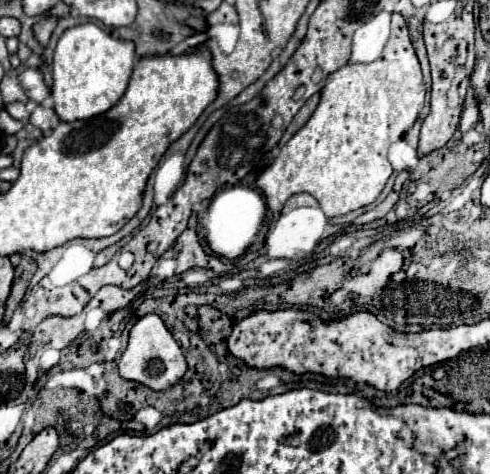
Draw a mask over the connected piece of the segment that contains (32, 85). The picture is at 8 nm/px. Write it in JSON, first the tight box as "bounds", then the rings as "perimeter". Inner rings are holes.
{"bounds":[20,69,50,105],"perimeter":[[[20,69],[20,83],[28,99],[32,99],[38,105],[50,95],[50,89],[44,83],[44,75],[40,69]]]}

